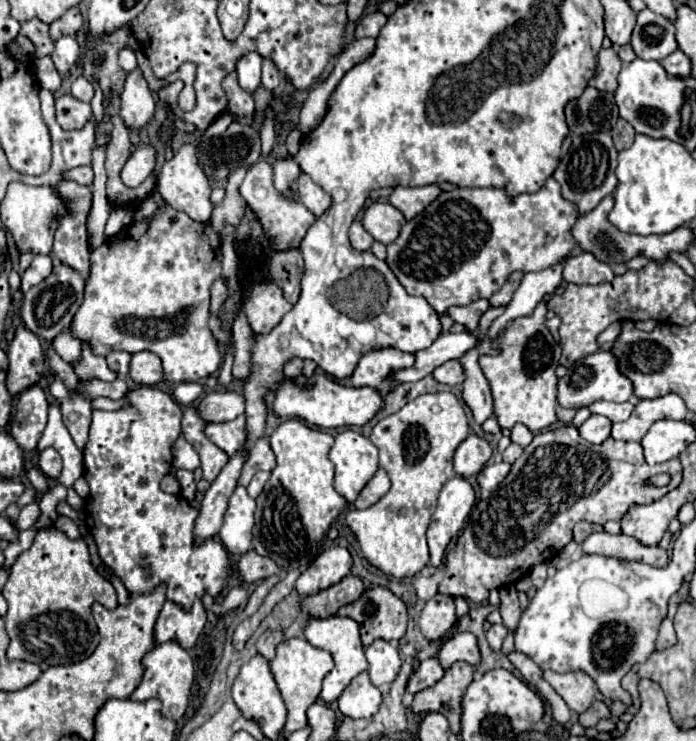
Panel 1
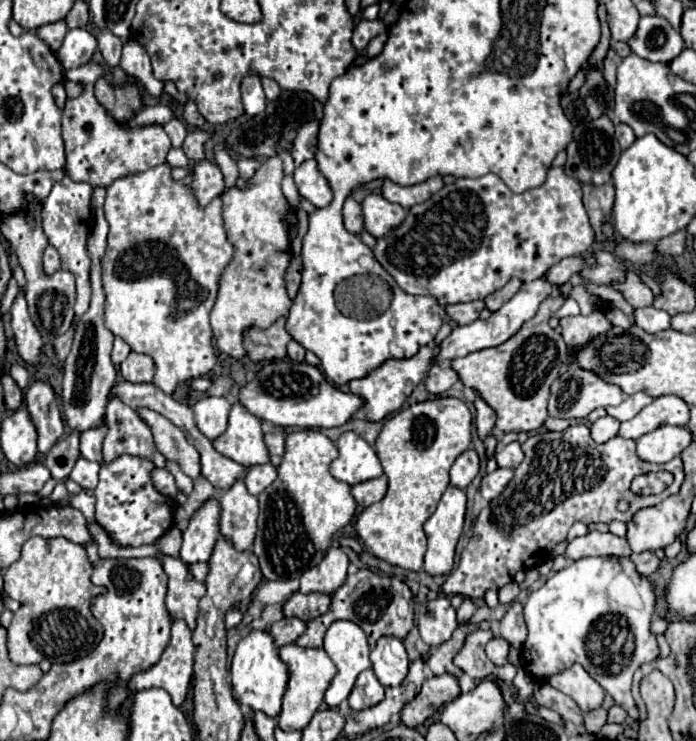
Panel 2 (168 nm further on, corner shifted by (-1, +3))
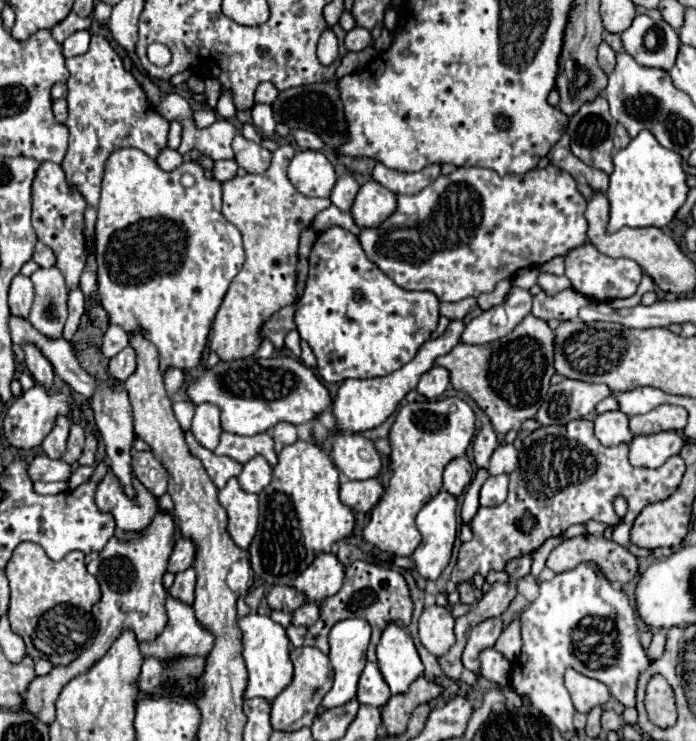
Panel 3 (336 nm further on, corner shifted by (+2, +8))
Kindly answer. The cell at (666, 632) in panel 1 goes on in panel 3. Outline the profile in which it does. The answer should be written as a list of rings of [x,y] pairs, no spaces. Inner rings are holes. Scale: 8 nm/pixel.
[[[657,630],[657,632],[653,634],[651,646],[649,646],[649,650],[647,650],[647,658],[649,658],[651,662],[657,660],[657,658],[663,654],[663,648],[665,648],[665,634],[663,634],[661,630]]]

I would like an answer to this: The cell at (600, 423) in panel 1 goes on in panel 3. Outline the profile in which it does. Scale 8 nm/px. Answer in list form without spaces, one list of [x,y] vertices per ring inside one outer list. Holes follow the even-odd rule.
[[[621,410],[599,414],[595,420],[595,436],[603,446],[617,446],[621,442],[631,442],[633,434],[629,430],[629,416]]]

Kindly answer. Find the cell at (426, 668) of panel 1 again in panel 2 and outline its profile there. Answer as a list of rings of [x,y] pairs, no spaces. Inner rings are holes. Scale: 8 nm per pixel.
[[[456,629],[444,645],[438,645],[436,649],[432,649],[432,655],[428,659],[428,673],[436,675],[436,677],[444,675],[444,673],[452,673],[452,675],[460,677],[462,671],[452,663],[452,657],[458,653],[462,643],[464,643],[464,631]]]

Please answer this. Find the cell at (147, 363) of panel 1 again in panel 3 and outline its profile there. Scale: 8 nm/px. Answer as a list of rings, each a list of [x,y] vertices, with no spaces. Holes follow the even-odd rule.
[[[131,346],[123,348],[117,356],[113,356],[109,360],[109,374],[121,382],[125,382],[137,368],[137,362],[135,362],[135,350]]]

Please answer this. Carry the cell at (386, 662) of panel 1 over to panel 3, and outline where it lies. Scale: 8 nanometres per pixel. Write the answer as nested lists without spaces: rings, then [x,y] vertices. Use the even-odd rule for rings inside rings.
[[[389,624],[377,646],[377,664],[393,694],[405,694],[409,684],[423,674],[411,634],[397,624]]]

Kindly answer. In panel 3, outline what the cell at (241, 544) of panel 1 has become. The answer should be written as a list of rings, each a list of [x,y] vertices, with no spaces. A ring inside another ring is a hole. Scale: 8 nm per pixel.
[[[231,478],[223,490],[219,490],[219,502],[227,510],[227,532],[239,548],[249,548],[259,518],[257,494],[243,492],[237,478]]]

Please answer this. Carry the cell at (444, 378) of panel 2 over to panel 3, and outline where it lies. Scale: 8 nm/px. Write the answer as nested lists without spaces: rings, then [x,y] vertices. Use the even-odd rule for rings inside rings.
[[[433,366],[425,372],[417,384],[417,392],[425,398],[439,398],[449,386],[449,372],[441,366]]]

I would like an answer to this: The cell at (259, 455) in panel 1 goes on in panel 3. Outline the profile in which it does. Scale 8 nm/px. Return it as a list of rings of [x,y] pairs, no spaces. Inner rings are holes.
[[[275,424],[271,428],[271,436],[275,440],[275,452],[281,452],[285,446],[297,442],[297,428],[293,424]]]

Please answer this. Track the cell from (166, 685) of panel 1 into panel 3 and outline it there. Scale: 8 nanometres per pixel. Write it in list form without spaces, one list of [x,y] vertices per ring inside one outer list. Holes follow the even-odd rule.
[[[167,596],[167,618],[167,626],[155,640],[141,642],[141,652],[145,658],[155,656],[161,660],[169,660],[195,654],[207,656],[211,652],[215,636],[207,628],[201,628],[189,604]]]

